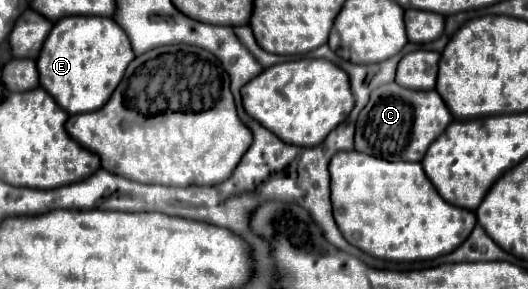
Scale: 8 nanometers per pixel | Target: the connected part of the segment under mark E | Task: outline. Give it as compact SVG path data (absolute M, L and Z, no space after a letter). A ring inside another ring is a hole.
M64 17L54 23L38 57L40 85L70 115L100 109L134 59L128 35L110 17Z

